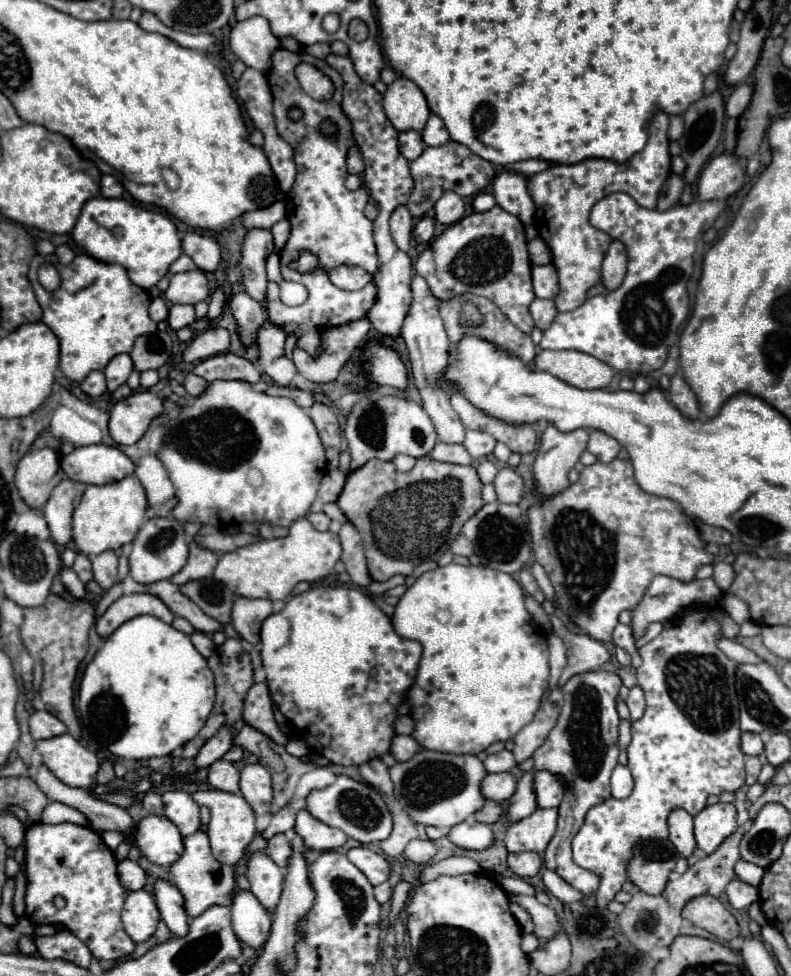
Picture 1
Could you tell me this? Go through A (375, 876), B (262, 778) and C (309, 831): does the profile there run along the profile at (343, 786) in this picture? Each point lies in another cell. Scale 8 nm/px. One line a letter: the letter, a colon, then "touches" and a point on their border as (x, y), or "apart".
A: touches (363, 844)
B: apart
C: touches (327, 824)

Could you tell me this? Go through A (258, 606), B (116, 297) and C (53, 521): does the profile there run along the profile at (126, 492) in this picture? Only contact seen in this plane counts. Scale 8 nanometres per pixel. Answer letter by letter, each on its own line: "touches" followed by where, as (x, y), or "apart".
A: apart
B: apart
C: touches (74, 511)

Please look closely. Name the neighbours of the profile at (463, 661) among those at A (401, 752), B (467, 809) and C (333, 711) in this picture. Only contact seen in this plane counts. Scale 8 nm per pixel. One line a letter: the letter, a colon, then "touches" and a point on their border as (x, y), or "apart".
A: touches (416, 741)
B: touches (448, 752)
C: touches (420, 655)

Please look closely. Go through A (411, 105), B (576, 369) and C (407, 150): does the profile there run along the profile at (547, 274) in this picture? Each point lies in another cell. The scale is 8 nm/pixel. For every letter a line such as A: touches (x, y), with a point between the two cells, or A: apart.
A: apart
B: apart
C: apart

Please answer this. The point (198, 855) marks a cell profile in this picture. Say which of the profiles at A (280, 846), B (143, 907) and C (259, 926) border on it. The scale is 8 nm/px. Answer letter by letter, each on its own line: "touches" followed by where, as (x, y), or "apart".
A: apart
B: apart
C: touches (232, 897)

